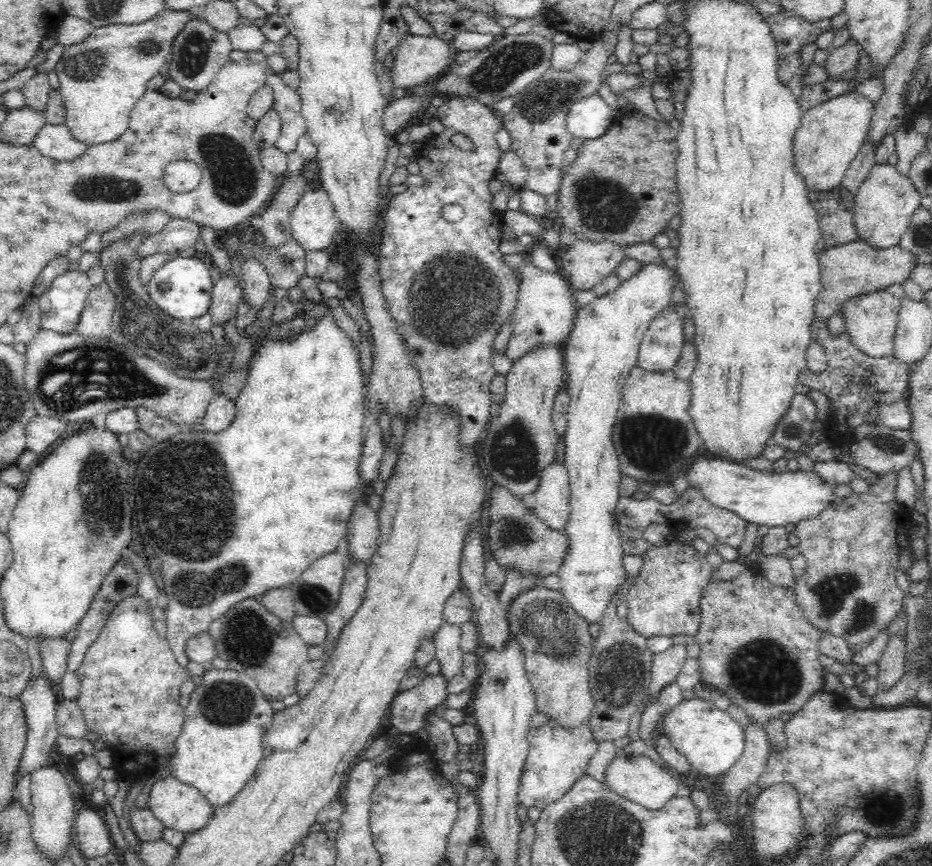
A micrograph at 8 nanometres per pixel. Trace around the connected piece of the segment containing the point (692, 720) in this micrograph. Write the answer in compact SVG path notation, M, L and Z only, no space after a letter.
M706 698L682 699L663 717L659 731L674 743L674 747L690 761L694 774L716 776L734 766L745 746L745 728L726 709L718 709Z

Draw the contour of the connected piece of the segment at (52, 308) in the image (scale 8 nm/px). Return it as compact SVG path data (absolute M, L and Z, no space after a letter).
M80 269L57 274L50 288L39 295L40 326L62 334L74 331L92 287L88 273Z

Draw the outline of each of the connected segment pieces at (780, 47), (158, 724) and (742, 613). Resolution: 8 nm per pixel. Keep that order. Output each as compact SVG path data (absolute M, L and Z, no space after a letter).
M785 9L781 15L766 18L776 39L778 59L782 62L788 55L800 51L804 44L815 41L819 34L832 27L830 20L825 18L811 23Z
M130 596L114 608L108 624L88 648L82 666L76 670L82 687L77 703L88 730L101 733L108 743L118 775L130 776L132 788L159 770L159 766L174 752L175 740L185 721L184 708L178 703L180 689L188 671L178 663L166 638L158 634L151 616L151 607L142 596Z
M747 569L738 578L734 580L713 580L706 586L701 600L701 626L699 631L695 634L695 640L700 643L701 654L698 656L698 663L700 663L701 681L706 685L716 688L721 692L727 694L730 702L736 703L746 711L749 719L754 719L756 723L765 726L765 722L770 717L779 717L782 712L792 714L800 710L806 701L815 691L824 691L824 676L826 671L820 665L816 655L818 654L818 638L820 638L821 631L810 624L803 614L801 605L796 598L796 592L792 588L784 588L780 586L773 586L758 570Z

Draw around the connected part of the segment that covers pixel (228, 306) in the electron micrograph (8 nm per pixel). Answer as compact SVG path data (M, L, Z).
M222 273L213 284L209 312L216 324L222 325L228 318L236 315L242 298L242 286L235 273Z

